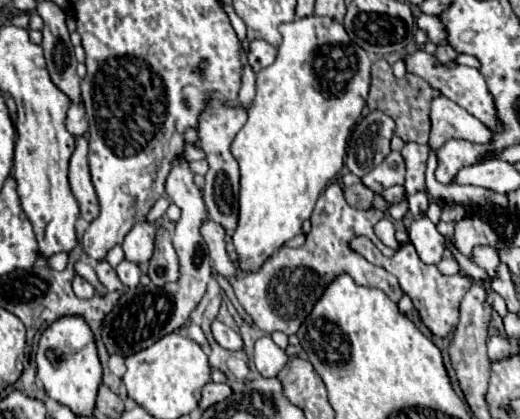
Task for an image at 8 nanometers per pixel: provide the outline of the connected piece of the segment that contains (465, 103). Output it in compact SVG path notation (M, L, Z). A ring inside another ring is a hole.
M418 50L410 56L406 56L406 64L408 64L408 72L412 74L420 74L426 82L430 82L430 86L434 86L436 90L440 90L446 98L450 98L452 102L460 104L462 108L466 108L472 116L476 116L480 122L484 122L492 132L502 132L504 126L498 120L498 112L496 112L496 104L494 98L484 82L484 76L468 66L456 66L456 68L446 68L442 66L432 54L426 54L424 50Z

